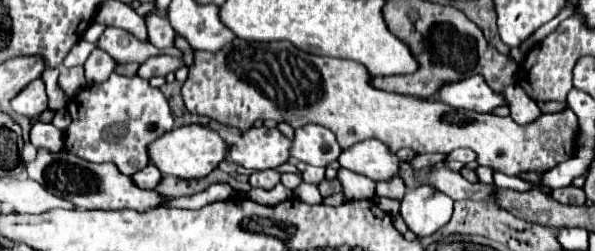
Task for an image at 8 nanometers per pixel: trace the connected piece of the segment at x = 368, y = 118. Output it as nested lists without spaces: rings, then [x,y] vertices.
[[[234,38],[234,42],[226,44],[218,52],[194,50],[194,64],[190,66],[188,78],[182,86],[182,100],[186,110],[190,110],[190,114],[208,116],[212,120],[218,120],[226,126],[234,126],[240,130],[248,130],[256,120],[270,120],[270,118],[276,122],[288,122],[292,128],[300,128],[306,124],[320,124],[334,132],[342,150],[368,138],[378,138],[386,142],[394,152],[398,152],[400,148],[412,148],[416,154],[430,154],[430,152],[450,154],[456,148],[470,148],[478,154],[478,162],[482,166],[490,166],[496,172],[504,172],[510,176],[532,170],[548,172],[556,164],[574,156],[578,120],[572,110],[564,110],[558,114],[542,114],[536,122],[520,126],[510,116],[500,118],[494,114],[478,114],[470,110],[458,110],[438,100],[420,100],[414,96],[376,90],[368,84],[368,80],[370,74],[366,74],[366,68],[354,60],[308,54],[304,50],[298,50],[290,42],[248,42]]]

